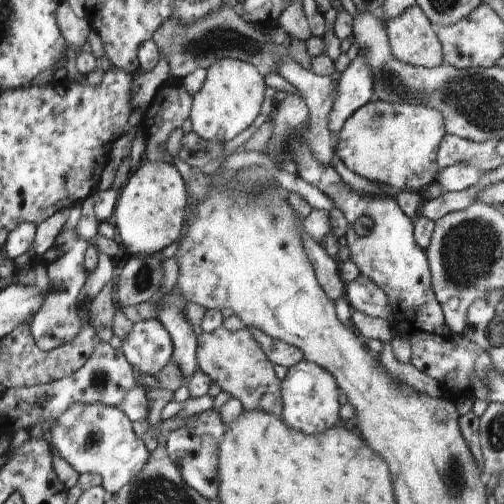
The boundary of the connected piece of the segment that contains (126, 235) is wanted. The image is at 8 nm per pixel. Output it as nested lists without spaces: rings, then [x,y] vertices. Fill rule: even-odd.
[[[144,159],[134,169],[126,185],[122,187],[114,208],[113,218],[116,218],[117,241],[124,244],[134,256],[161,253],[173,242],[180,240],[184,216],[186,216],[186,204],[188,204],[188,192],[185,185],[174,164],[163,161],[149,162]]]

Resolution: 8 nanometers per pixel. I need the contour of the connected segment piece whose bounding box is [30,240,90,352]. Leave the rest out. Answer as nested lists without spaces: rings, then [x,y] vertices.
[[[77,240],[69,245],[67,252],[60,255],[53,263],[49,264],[48,275],[52,276],[52,287],[48,291],[47,301],[42,309],[34,315],[31,321],[31,334],[36,345],[43,351],[50,351],[72,342],[80,330],[78,296],[87,280],[87,269],[85,268],[85,253],[90,244],[84,240]]]

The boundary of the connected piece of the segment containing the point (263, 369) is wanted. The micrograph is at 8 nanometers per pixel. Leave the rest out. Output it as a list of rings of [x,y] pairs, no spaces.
[[[243,326],[234,330],[221,327],[214,332],[202,332],[198,336],[197,362],[199,370],[226,394],[240,400],[245,410],[260,410],[281,417],[281,381],[276,377],[274,365],[252,336],[250,329]]]

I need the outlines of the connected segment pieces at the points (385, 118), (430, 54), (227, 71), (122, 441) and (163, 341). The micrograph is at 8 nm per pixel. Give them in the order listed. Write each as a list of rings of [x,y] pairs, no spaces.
[[[374,98],[356,110],[356,113],[348,118],[342,129],[335,135],[335,154],[348,170],[370,182],[379,183],[392,194],[404,190],[419,193],[433,184],[436,176],[441,172],[437,164],[437,156],[439,146],[447,134],[445,126],[442,112],[427,104],[404,102],[404,100],[383,102]]]
[[[410,6],[400,16],[384,23],[393,58],[427,68],[443,64],[440,40],[420,6]]]
[[[222,58],[207,69],[200,91],[193,97],[189,119],[193,132],[203,140],[224,145],[246,130],[260,114],[266,85],[260,72],[242,60]]]
[[[74,402],[58,420],[52,424],[52,451],[58,452],[79,474],[95,473],[102,476],[101,486],[108,494],[116,494],[118,490],[132,482],[150,460],[150,452],[134,433],[132,422],[118,408],[104,404],[78,404]]]
[[[152,318],[133,324],[130,334],[122,339],[121,350],[132,367],[154,377],[172,361],[174,344],[166,328]]]

